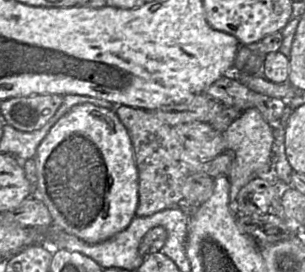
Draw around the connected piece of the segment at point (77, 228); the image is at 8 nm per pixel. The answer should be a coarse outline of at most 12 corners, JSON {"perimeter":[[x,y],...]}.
{"perimeter":[[73,106],[38,146],[52,225],[97,244],[136,216],[112,109]]}

